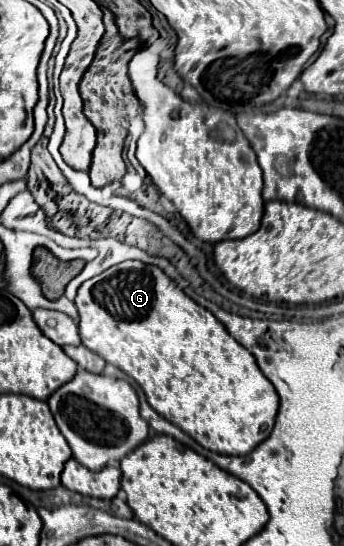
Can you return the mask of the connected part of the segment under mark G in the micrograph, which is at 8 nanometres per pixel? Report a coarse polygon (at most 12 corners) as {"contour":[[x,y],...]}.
{"contour":[[159,267],[77,291],[81,343],[201,447],[247,455],[275,387]]}

